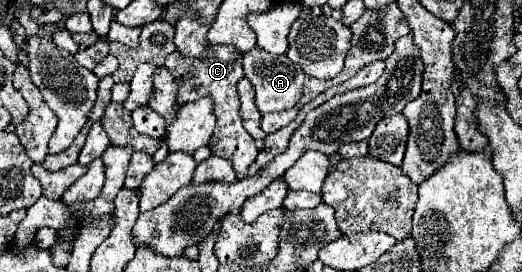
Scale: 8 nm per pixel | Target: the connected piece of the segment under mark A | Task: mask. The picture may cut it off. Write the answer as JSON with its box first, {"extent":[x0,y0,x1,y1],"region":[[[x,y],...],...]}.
{"extent":[243,46,307,114],"region":[[[255,46],[253,50],[243,54],[243,70],[245,70],[245,78],[253,84],[255,102],[257,102],[257,108],[261,114],[285,112],[285,110],[297,106],[297,102],[301,100],[301,90],[305,86],[307,74],[301,70],[301,66],[297,66],[295,62],[289,62],[289,58],[285,54],[273,56]]]}

